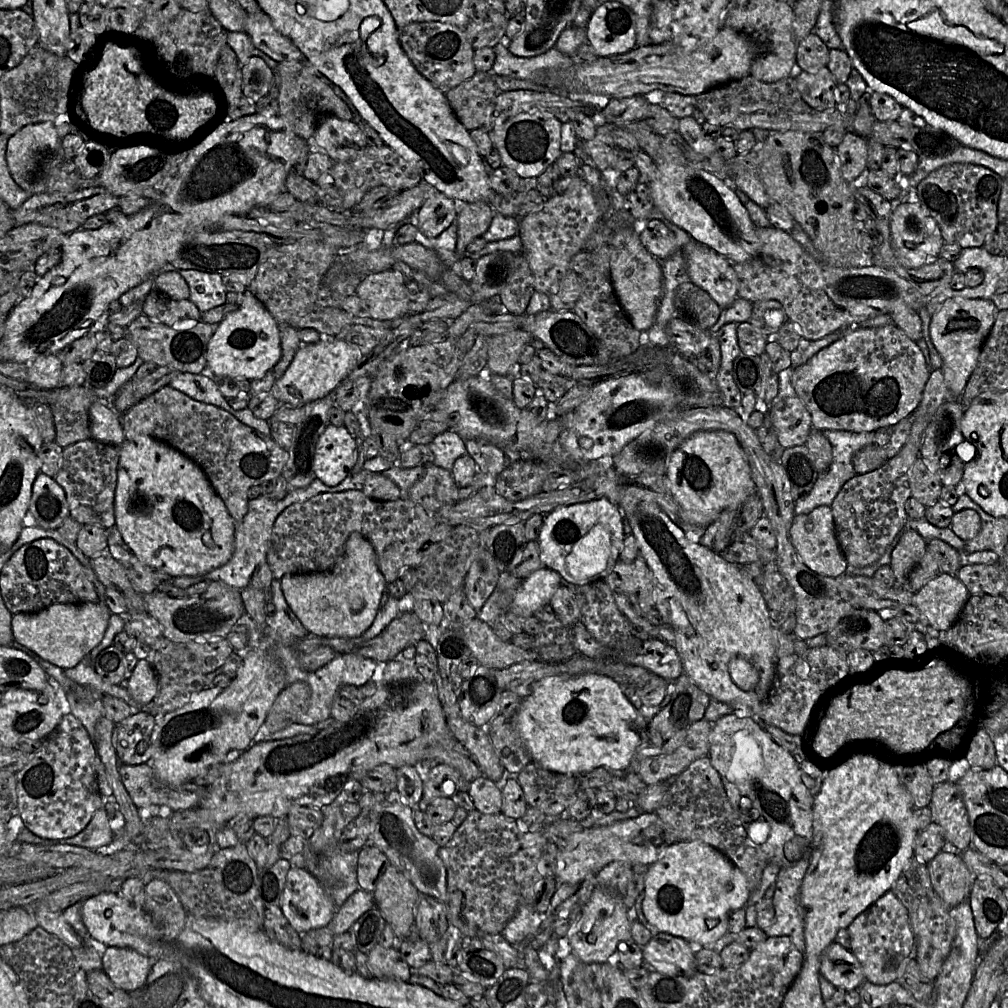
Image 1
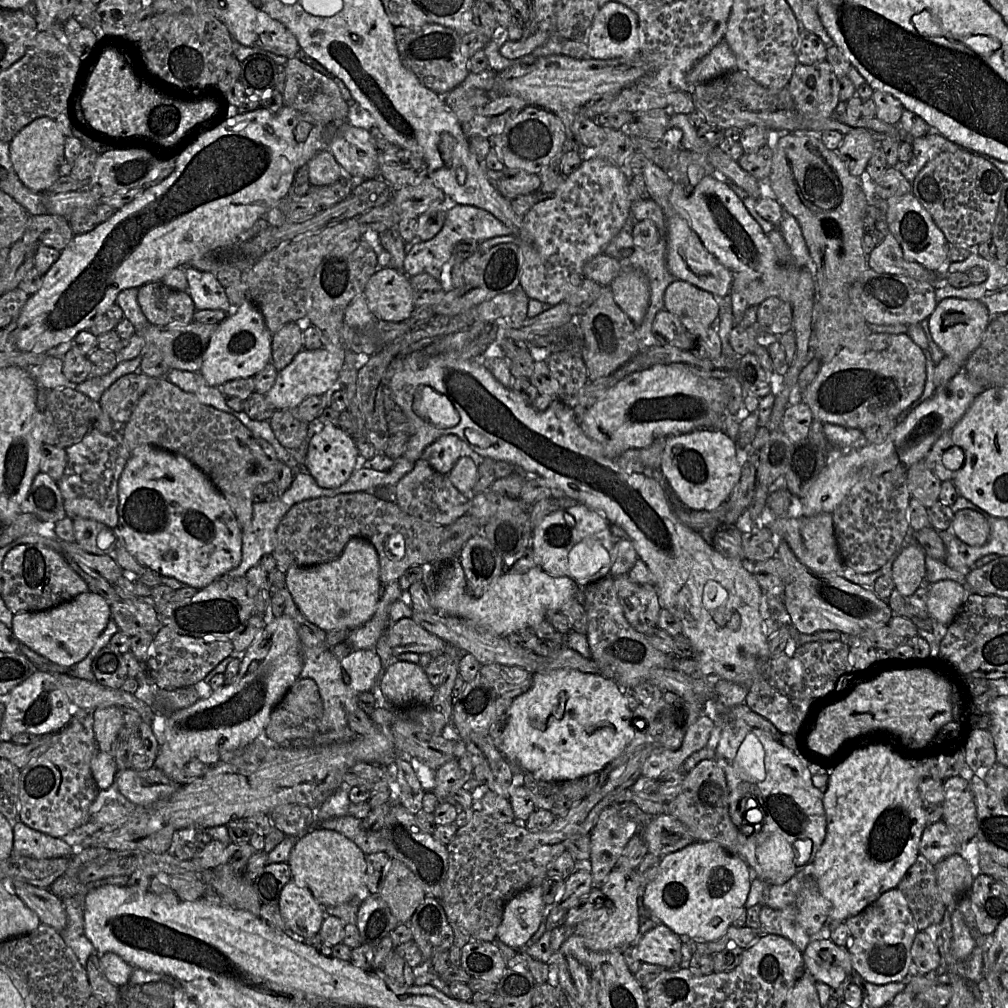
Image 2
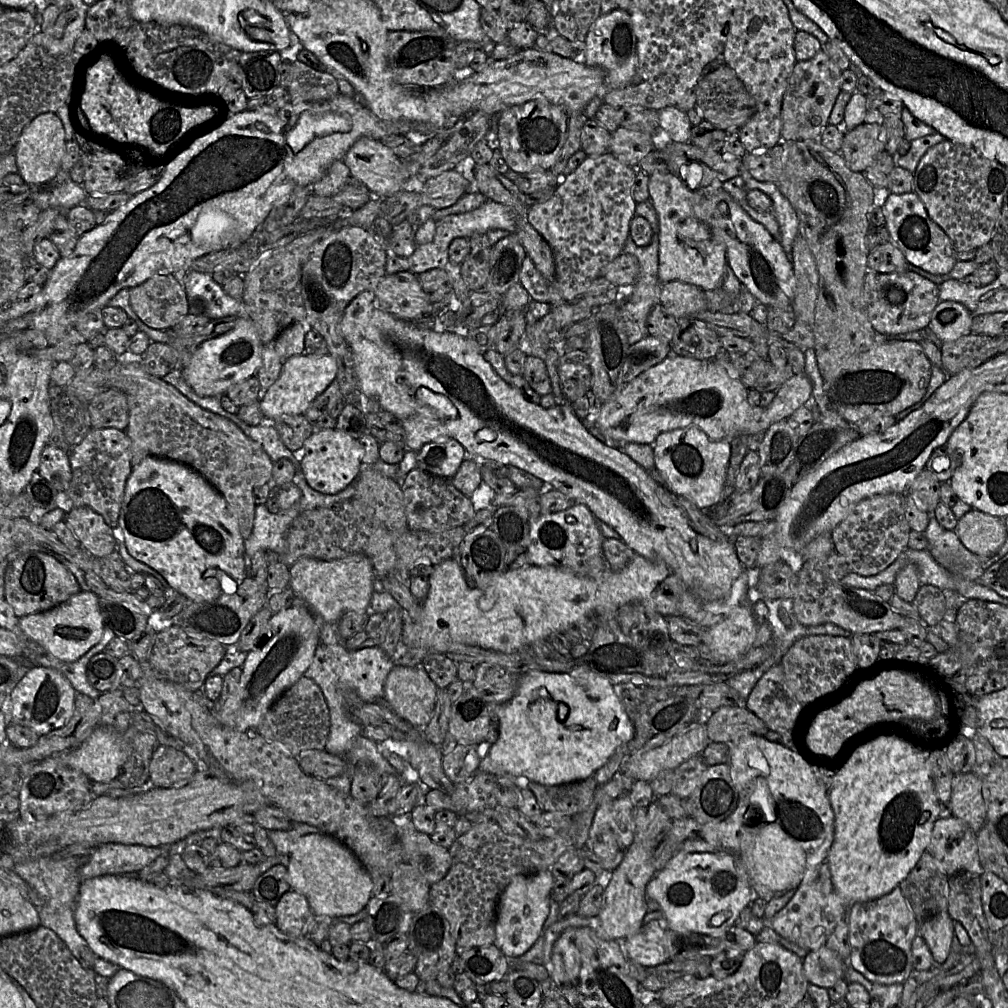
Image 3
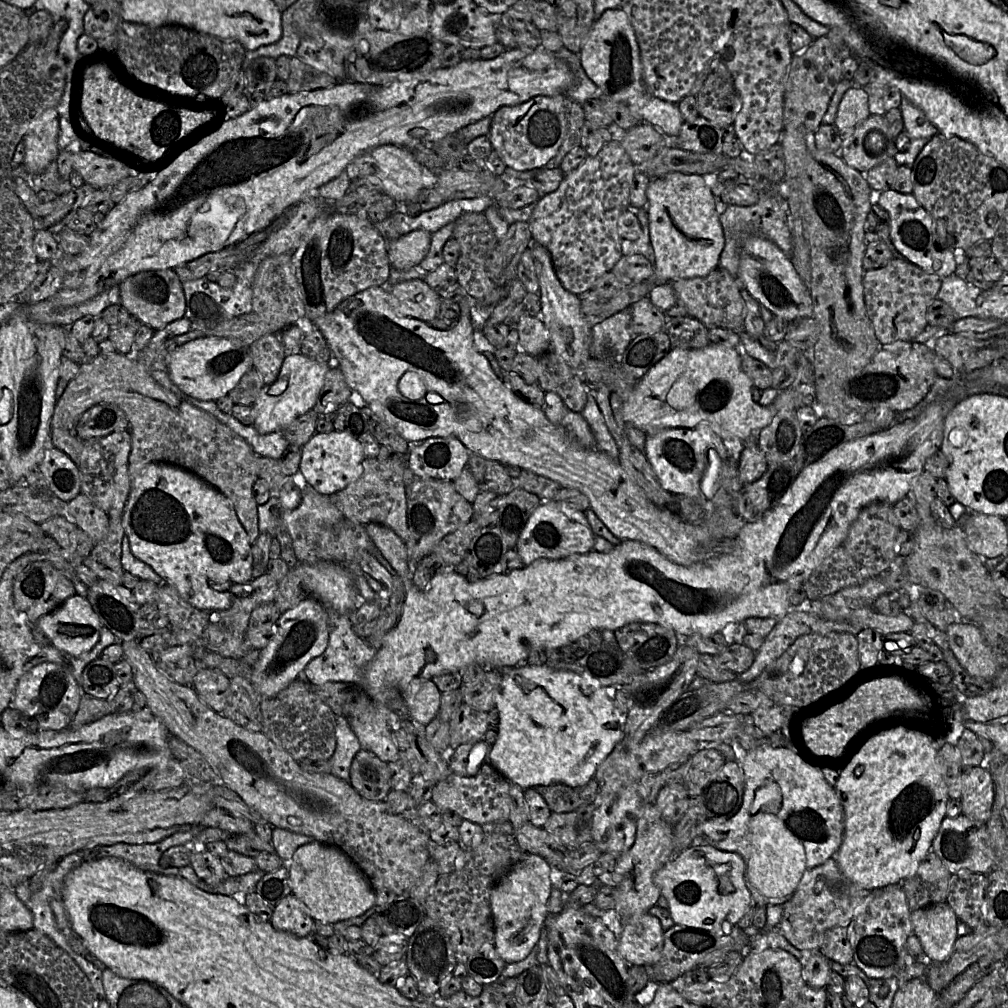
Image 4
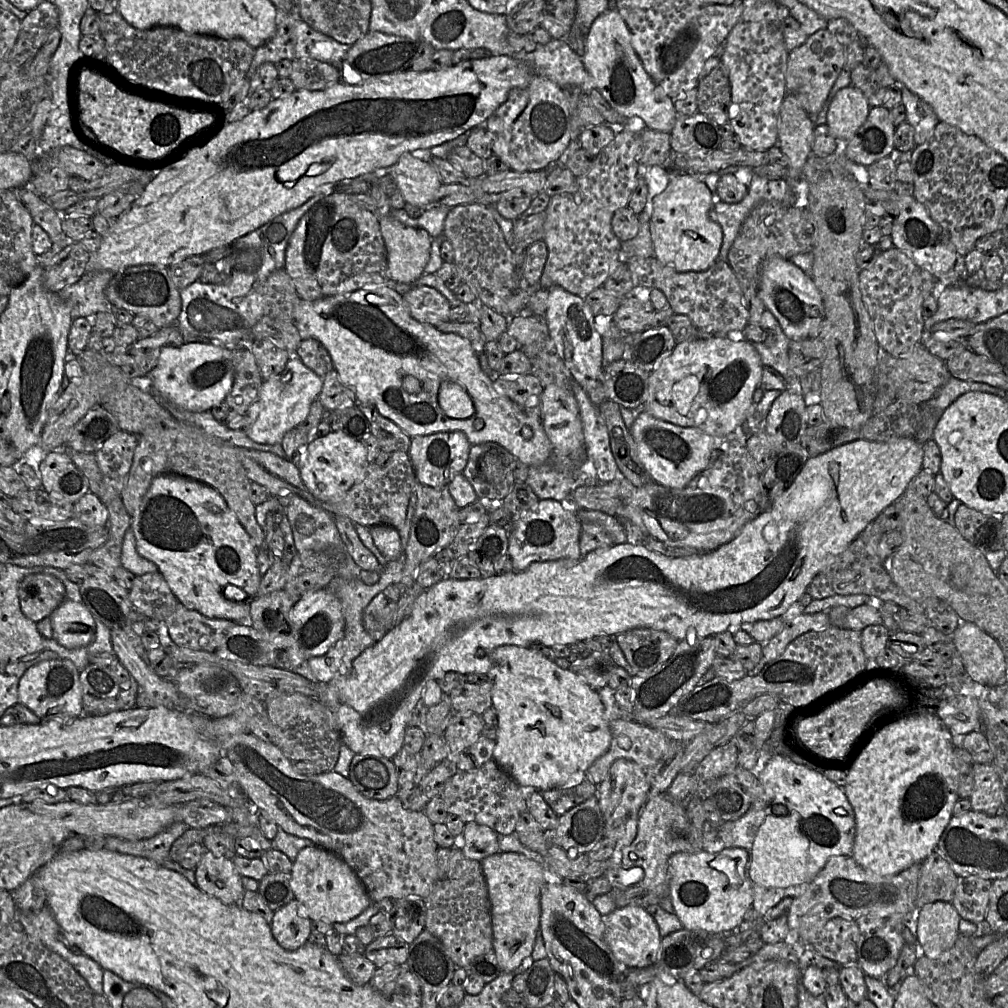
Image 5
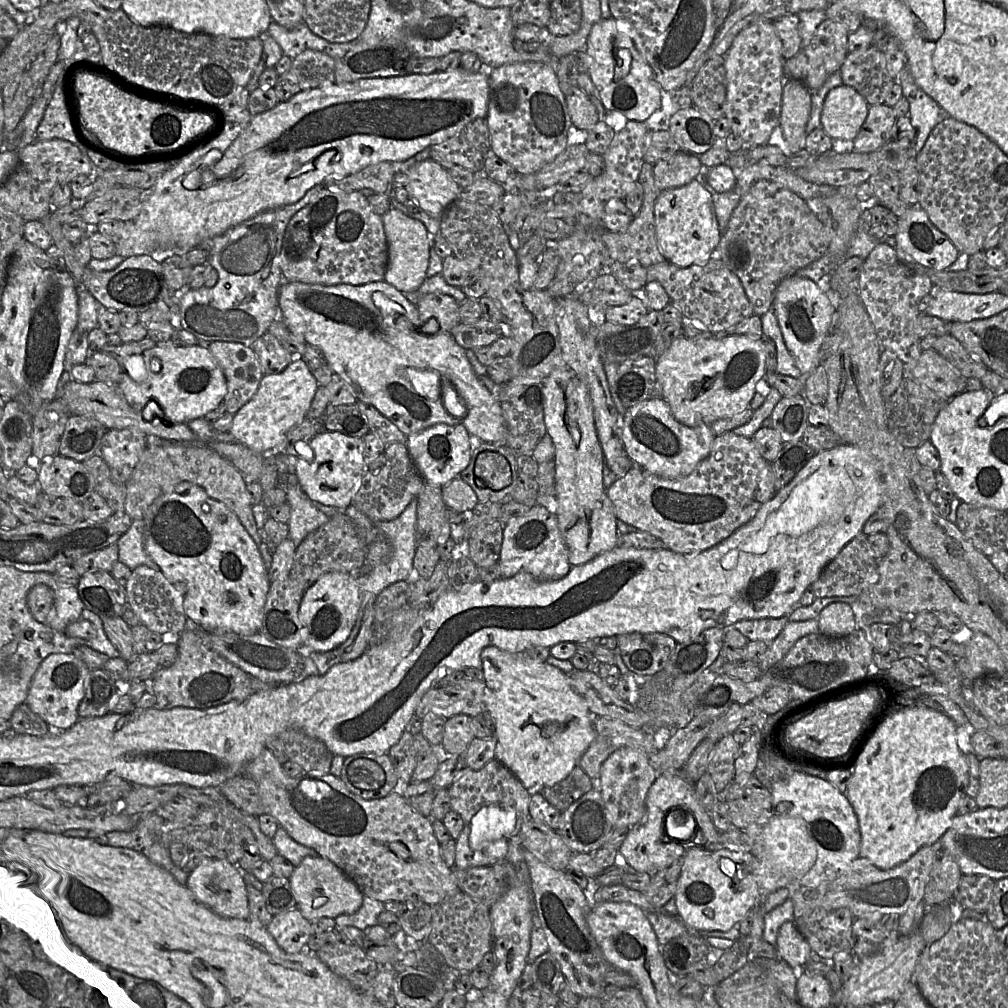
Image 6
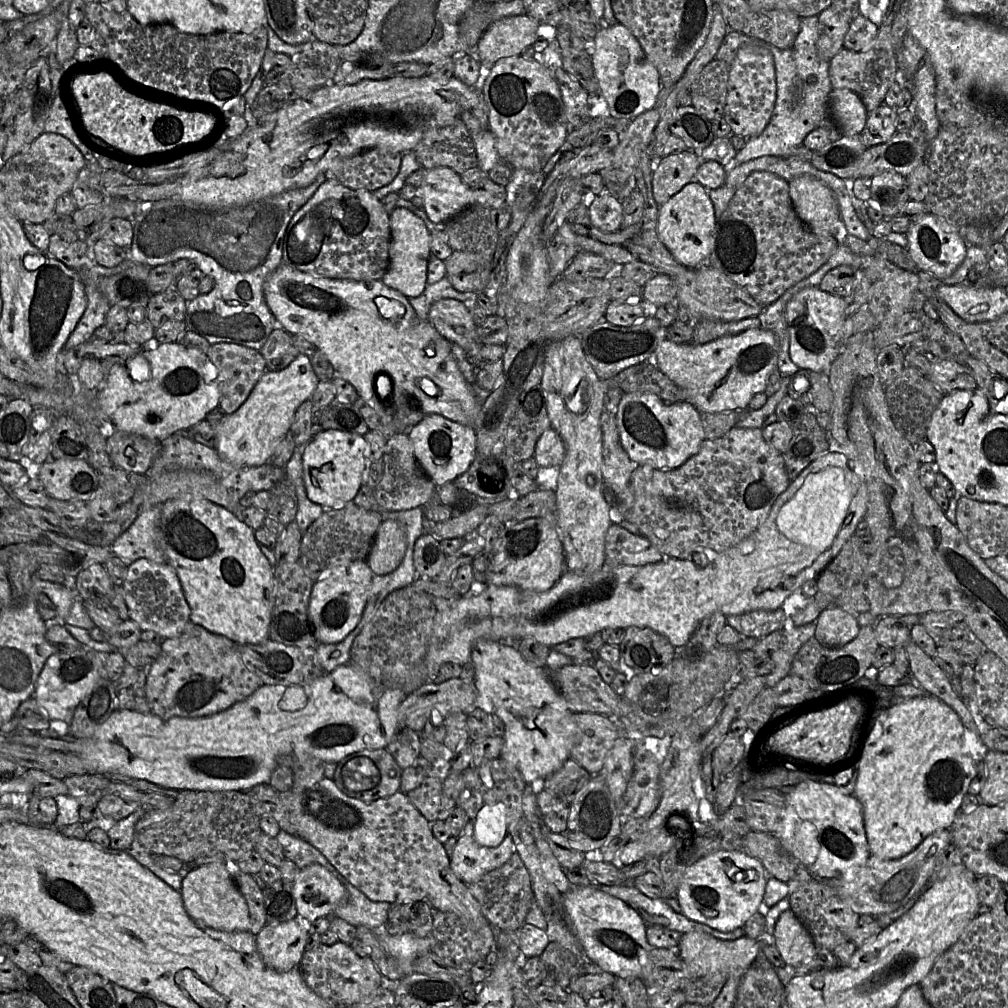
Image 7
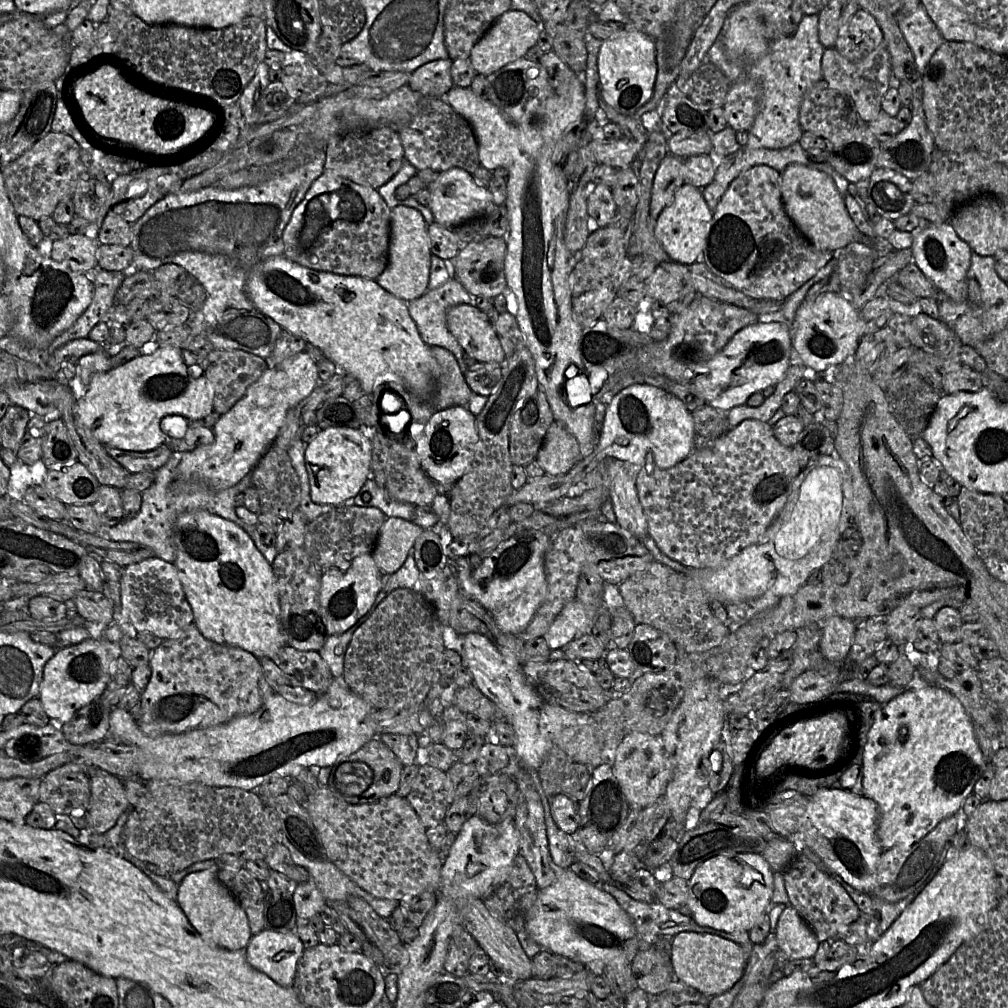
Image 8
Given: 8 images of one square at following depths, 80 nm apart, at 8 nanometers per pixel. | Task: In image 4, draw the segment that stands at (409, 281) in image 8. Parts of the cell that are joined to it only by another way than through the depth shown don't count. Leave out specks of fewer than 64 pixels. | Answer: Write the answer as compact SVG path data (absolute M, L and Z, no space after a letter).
M418 229L387 242L391 267L407 271L418 266L429 251L431 235L426 230Z

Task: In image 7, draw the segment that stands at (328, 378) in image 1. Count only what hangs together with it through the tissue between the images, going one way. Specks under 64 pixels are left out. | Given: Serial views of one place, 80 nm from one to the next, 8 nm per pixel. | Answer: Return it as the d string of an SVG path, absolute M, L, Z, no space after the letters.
M299 354L283 370L266 370L239 409L221 420L213 439L214 449L238 467L258 467L268 463L276 447L286 438L297 409L311 399L318 383L305 355Z

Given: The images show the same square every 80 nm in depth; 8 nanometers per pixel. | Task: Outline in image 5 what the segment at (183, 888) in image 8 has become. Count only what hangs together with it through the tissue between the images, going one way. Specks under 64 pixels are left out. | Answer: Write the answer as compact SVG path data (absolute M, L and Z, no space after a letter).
M206 851L194 869L196 886L227 905L241 905L245 889L230 859Z

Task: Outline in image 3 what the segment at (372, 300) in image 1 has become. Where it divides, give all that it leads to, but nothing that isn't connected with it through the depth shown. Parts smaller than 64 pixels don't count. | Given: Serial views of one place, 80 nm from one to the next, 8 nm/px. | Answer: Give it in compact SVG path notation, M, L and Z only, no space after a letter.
M412 272L386 274L373 290L378 305L399 319L414 321L430 311L431 302Z

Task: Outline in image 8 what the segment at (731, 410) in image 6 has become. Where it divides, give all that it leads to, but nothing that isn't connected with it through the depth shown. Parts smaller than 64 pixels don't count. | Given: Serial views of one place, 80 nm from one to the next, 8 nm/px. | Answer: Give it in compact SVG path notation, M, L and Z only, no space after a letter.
M755 322L730 339L692 380L706 404L722 412L745 405L748 398L766 388L777 385L790 367L792 327L778 322Z

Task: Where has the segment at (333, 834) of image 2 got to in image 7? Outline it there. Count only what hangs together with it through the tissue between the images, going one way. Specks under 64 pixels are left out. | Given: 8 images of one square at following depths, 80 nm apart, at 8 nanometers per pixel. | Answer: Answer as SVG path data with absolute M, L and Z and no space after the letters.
M317 863L300 869L292 892L298 915L309 922L330 917L346 896L341 880Z

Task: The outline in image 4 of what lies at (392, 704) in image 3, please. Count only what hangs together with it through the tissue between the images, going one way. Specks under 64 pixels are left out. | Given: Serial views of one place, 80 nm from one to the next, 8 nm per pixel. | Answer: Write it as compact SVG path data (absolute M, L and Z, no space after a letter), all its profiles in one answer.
M432 679L413 680L402 692L411 719L426 726L437 716L442 692Z

